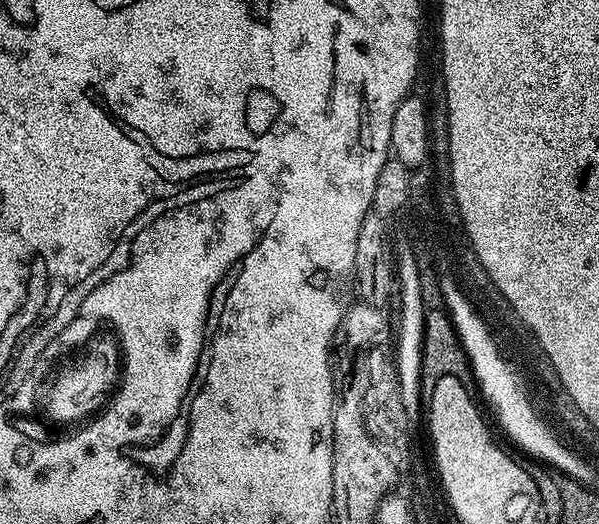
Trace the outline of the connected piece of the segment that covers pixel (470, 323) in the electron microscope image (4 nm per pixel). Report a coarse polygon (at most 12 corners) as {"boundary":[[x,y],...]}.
{"boundary":[[439,291],[474,382],[527,454],[570,473],[570,446],[534,413],[486,321]]}

